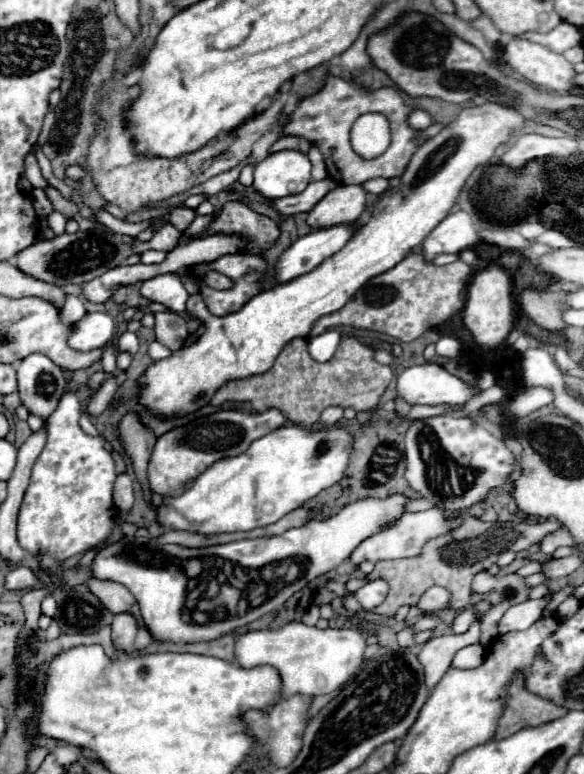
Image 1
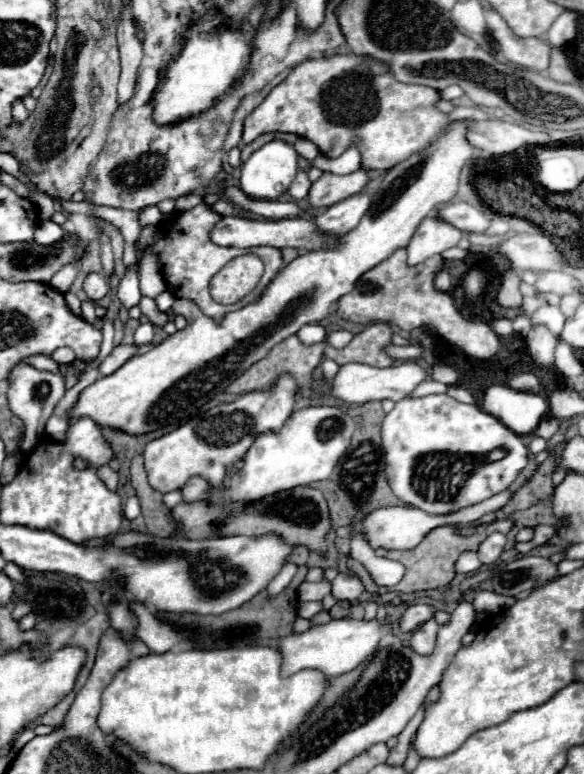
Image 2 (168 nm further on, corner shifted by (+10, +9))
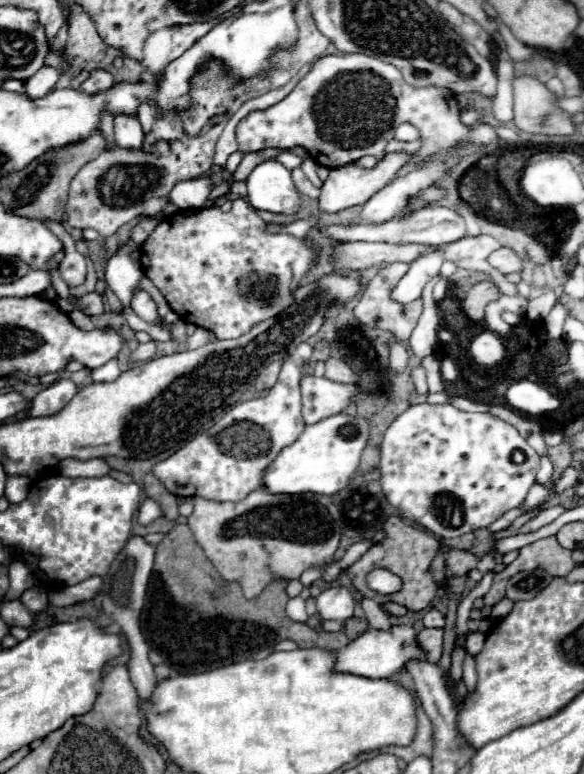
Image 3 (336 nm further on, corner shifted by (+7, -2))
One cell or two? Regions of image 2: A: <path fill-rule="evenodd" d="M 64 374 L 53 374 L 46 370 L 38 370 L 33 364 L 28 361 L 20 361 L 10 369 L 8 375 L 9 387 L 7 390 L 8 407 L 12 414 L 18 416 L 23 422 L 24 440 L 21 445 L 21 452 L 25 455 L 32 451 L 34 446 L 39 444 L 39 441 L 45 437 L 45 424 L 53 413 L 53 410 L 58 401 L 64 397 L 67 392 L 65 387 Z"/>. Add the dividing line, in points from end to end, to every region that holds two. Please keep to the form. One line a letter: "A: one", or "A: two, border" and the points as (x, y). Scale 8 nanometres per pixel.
A: one

